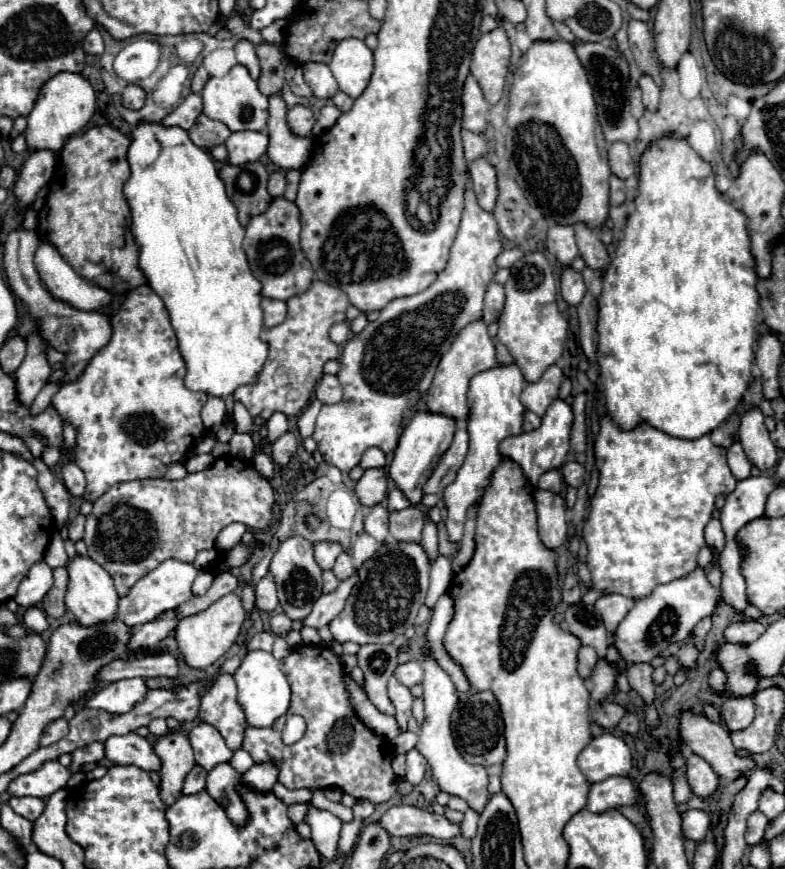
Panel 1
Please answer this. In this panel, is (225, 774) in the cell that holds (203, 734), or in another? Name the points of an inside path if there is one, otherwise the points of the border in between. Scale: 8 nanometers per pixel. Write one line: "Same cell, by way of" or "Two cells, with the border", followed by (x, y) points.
Two cells, with the border (207, 772), (212, 771), (214, 767), (220, 766), (222, 763), (230, 762)

